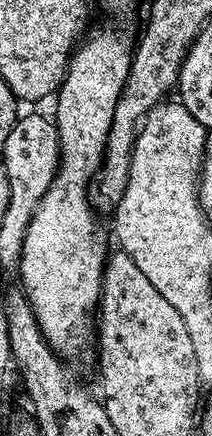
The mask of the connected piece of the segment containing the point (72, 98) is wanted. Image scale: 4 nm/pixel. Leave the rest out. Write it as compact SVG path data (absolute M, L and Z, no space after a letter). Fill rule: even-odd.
M96 31L90 35L73 51L68 71L54 95L60 164L26 231L18 268L19 282L46 341L68 361L94 343L94 316L100 306L100 286L110 248L104 227L96 220L97 208L90 192L104 161L114 105L118 105L118 97L128 80L134 50L133 44L128 44L116 31Z

